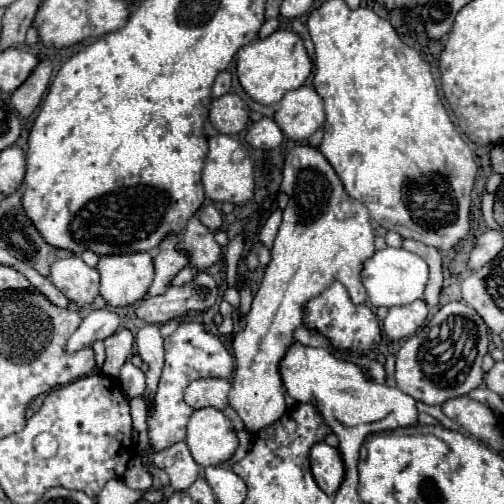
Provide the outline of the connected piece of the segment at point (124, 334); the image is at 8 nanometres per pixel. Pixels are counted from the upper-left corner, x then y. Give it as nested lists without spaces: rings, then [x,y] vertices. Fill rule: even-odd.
[[[120,329],[114,335],[110,335],[104,343],[106,343],[106,361],[102,365],[102,373],[112,379],[118,379],[120,367],[124,365],[124,361],[132,351],[134,337],[128,329]]]

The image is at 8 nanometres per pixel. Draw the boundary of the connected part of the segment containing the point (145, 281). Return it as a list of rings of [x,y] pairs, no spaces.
[[[152,253],[102,255],[98,261],[100,295],[112,307],[126,307],[144,299],[152,285]]]

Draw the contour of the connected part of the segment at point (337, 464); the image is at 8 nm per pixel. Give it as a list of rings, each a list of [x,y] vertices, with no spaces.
[[[316,443],[310,449],[310,467],[318,487],[326,495],[334,495],[344,479],[344,463],[340,459],[338,449],[326,443]]]

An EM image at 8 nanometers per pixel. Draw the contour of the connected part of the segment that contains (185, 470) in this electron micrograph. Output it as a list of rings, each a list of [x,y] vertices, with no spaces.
[[[184,441],[152,455],[154,467],[162,469],[170,477],[170,487],[174,491],[186,491],[198,479],[198,465],[192,459],[188,445]]]

